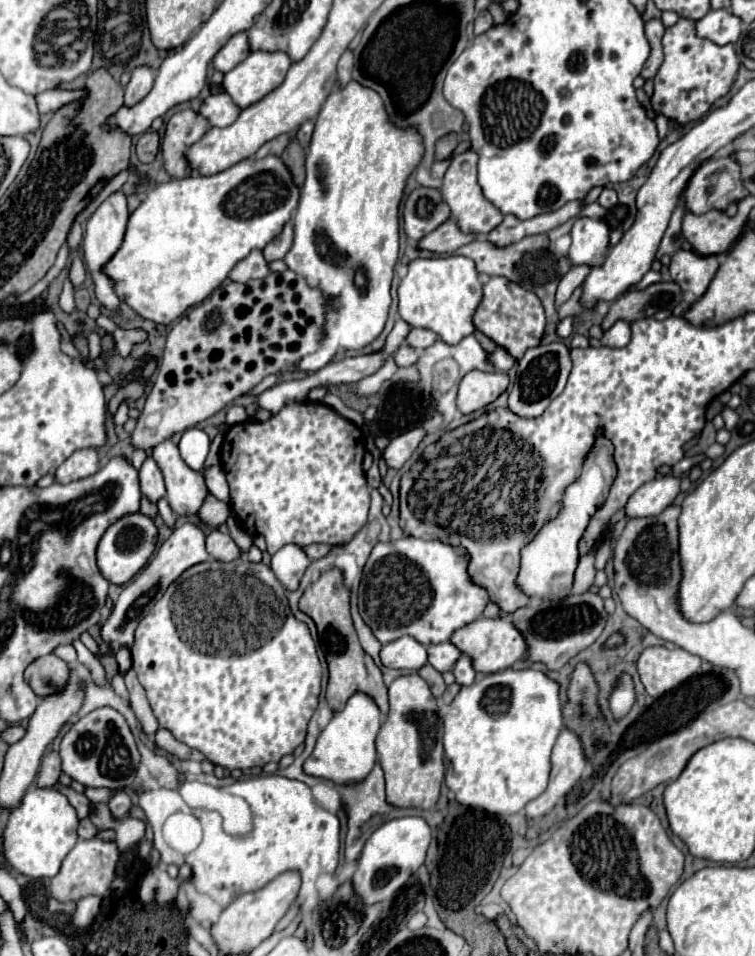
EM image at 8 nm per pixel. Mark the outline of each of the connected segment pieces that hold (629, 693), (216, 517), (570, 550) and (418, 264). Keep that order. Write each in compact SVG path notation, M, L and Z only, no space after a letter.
M623 675L617 683L617 687L611 693L611 709L615 717L623 717L635 703L635 691L633 681L629 675Z
M207 495L203 507L199 509L199 523L205 527L219 527L227 521L227 517L229 517L229 505Z
M603 435L597 437L597 443L593 451L589 453L581 479L575 481L573 485L567 487L565 497L563 497L563 509L559 511L557 519L549 521L537 537L523 547L521 551L521 571L517 577L517 585L529 595L529 597L567 597L571 593L571 583L573 583L573 573L577 567L579 551L577 551L577 541L581 539L591 515L605 503L609 487L615 479L617 467L613 463L613 445L609 439Z
M443 255L415 259L409 263L409 273L399 285L399 315L411 327L435 331L445 343L455 345L475 331L473 315L483 299L483 285L471 259L461 255Z

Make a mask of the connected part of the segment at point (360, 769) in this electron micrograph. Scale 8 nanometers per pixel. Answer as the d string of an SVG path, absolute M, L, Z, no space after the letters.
M355 693L343 711L339 711L329 725L321 731L317 745L309 759L303 765L303 771L313 777L329 779L337 785L355 785L371 773L377 757L375 757L375 737L381 729L381 713L375 701L365 693Z

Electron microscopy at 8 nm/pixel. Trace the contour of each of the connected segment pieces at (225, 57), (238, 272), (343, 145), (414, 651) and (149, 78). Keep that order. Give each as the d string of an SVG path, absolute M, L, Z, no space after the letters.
M237 33L233 35L225 47L215 55L213 67L227 73L231 71L239 61L243 61L251 53L251 47L247 45L247 33Z
M253 249L249 253L249 257L245 257L243 261L239 261L235 265L235 269L231 271L231 281L243 283L243 281L251 281L251 279L263 279L269 275L269 265L263 257L263 253L259 249Z
M349 81L345 87L333 89L323 103L305 159L305 185L293 217L295 241L283 261L291 271L303 275L311 287L319 287L327 293L333 299L333 305L341 309L333 309L327 315L327 337L323 339L319 351L301 359L301 371L317 371L339 351L361 349L383 331L391 305L389 289L393 267L399 255L399 203L403 199L407 179L421 163L423 153L423 137L417 133L415 125L393 125L387 109L383 109L383 99L375 93L375 89L363 89L359 81Z
M407 635L383 645L379 657L381 657L381 663L385 667L391 667L391 669L417 671L427 663L425 647Z
M141 65L139 69L133 69L131 81L125 87L125 105L135 105L137 101L141 101L151 91L153 81L155 81L155 73L151 67Z

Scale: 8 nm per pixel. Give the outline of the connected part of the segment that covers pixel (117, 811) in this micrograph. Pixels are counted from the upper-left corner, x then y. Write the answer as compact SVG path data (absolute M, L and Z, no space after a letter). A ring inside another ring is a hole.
M117 791L113 795L113 799L109 801L109 809L111 809L111 815L115 819L127 819L131 807L133 807L133 801L125 791Z

